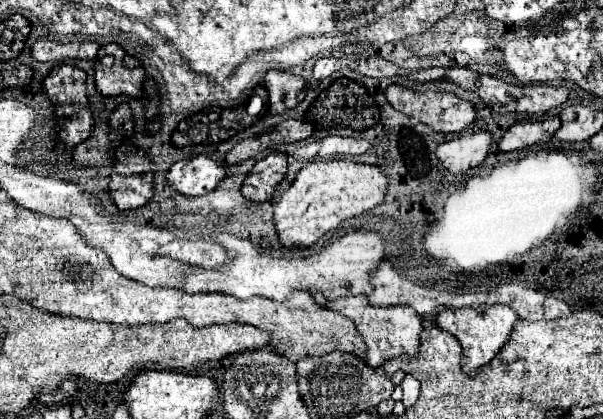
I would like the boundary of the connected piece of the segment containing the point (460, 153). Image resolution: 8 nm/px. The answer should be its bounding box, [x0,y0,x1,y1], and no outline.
[436,132,490,174]

